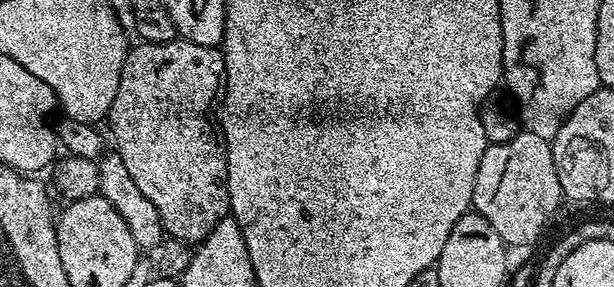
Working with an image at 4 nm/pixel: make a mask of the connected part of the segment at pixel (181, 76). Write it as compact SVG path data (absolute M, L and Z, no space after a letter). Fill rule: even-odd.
M177 39L166 43L136 43L131 46L122 63L122 75L118 79L118 95L114 95L114 103L110 107L106 118L106 126L112 132L114 152L120 156L122 163L126 163L126 171L130 171L130 176L134 178L134 184L138 186L138 191L158 207L158 215L161 223L164 224L165 234L169 238L176 238L187 243L199 243L214 231L214 227L222 218L229 216L230 206L228 203L228 156L224 146L223 136L218 128L217 105L218 98L222 93L224 83L224 55L217 46L199 45L193 41Z

